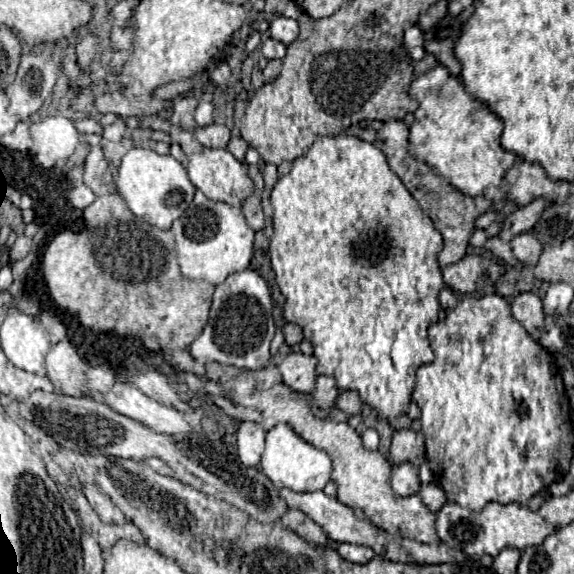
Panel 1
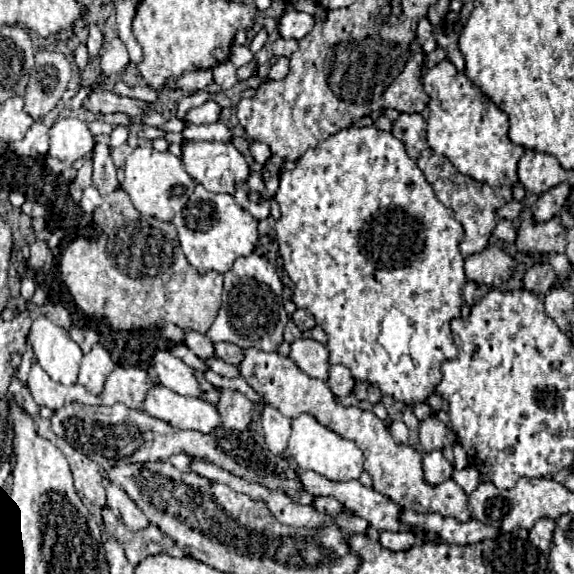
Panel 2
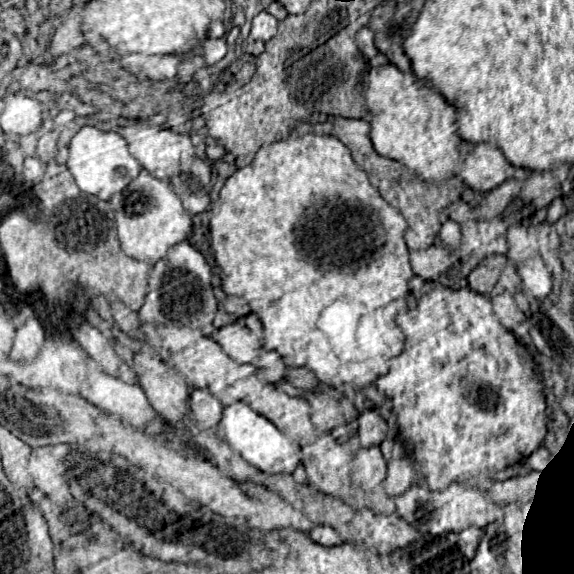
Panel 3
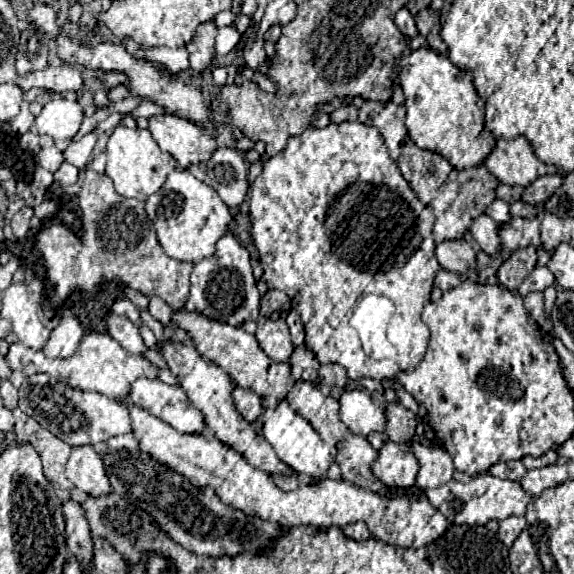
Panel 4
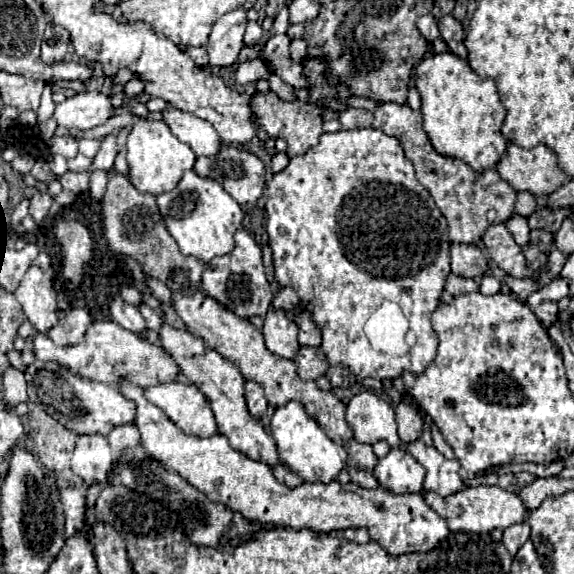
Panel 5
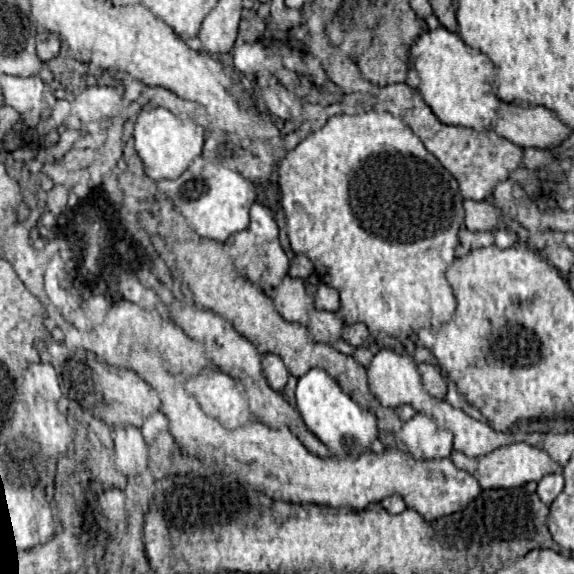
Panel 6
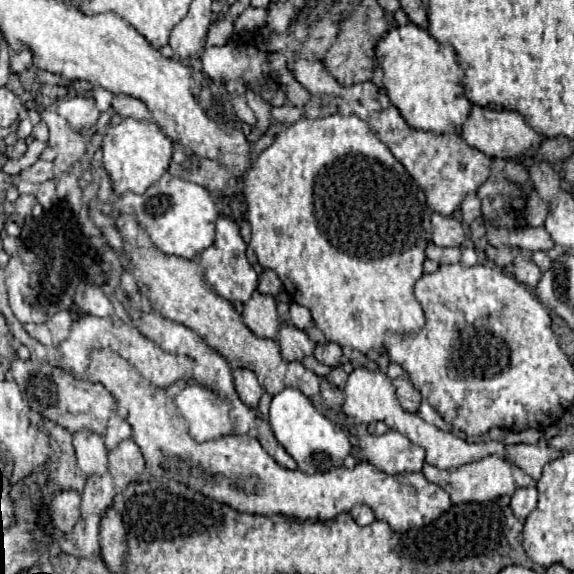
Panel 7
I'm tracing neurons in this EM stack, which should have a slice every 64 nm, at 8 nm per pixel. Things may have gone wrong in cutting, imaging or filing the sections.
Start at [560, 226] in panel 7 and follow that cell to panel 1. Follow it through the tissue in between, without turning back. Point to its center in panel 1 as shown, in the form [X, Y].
[557, 301]

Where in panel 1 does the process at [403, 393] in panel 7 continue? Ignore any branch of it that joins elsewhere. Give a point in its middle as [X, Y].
[405, 446]

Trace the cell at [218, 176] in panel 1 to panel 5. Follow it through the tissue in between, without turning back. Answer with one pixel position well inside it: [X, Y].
[203, 140]

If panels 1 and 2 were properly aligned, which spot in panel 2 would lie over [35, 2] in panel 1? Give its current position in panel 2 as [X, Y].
[44, 1]

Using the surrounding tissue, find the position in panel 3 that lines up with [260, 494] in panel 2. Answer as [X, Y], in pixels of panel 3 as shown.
[190, 480]

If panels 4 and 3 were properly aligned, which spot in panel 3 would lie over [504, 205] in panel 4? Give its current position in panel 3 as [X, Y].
[470, 211]

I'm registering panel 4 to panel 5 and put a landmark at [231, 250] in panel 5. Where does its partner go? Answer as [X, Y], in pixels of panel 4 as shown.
[216, 253]

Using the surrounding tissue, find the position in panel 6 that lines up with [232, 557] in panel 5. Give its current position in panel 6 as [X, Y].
[277, 536]

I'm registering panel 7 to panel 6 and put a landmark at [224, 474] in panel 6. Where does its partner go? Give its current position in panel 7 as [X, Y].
[189, 486]

